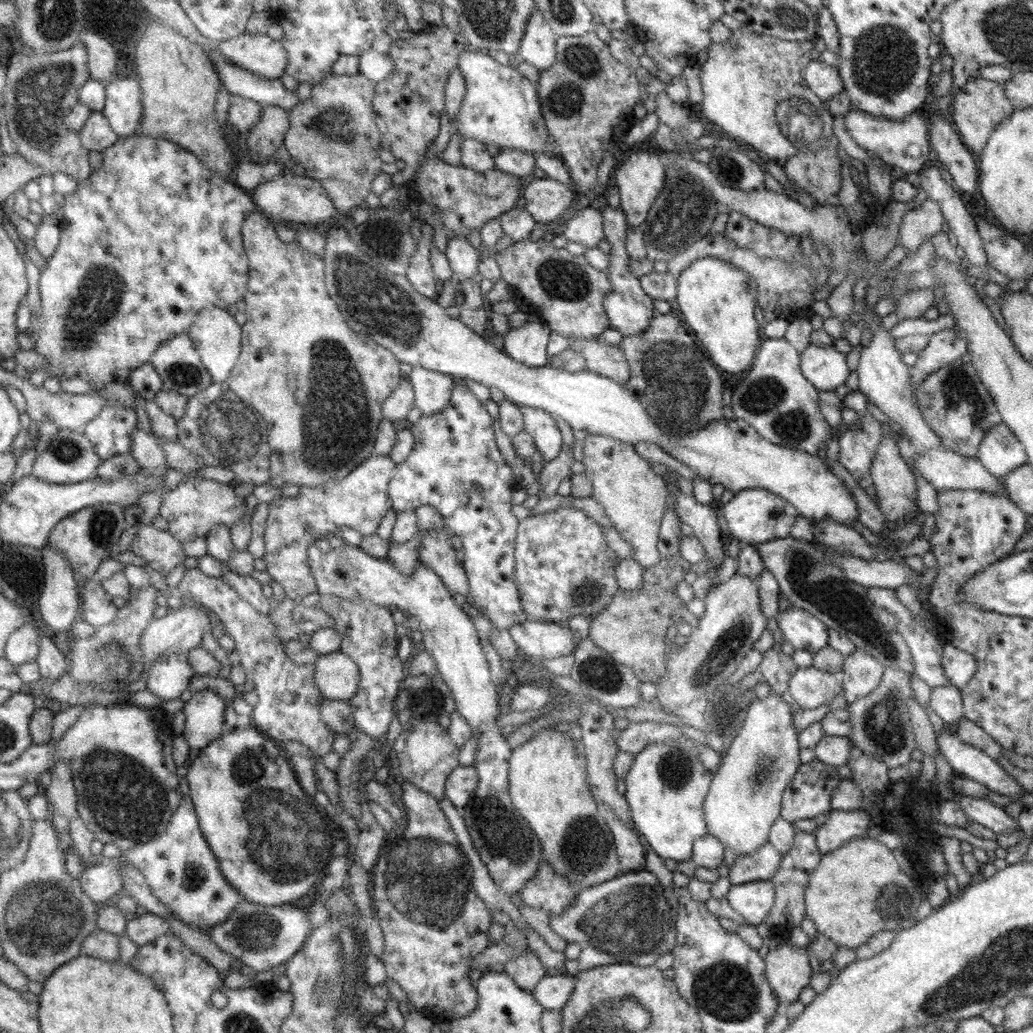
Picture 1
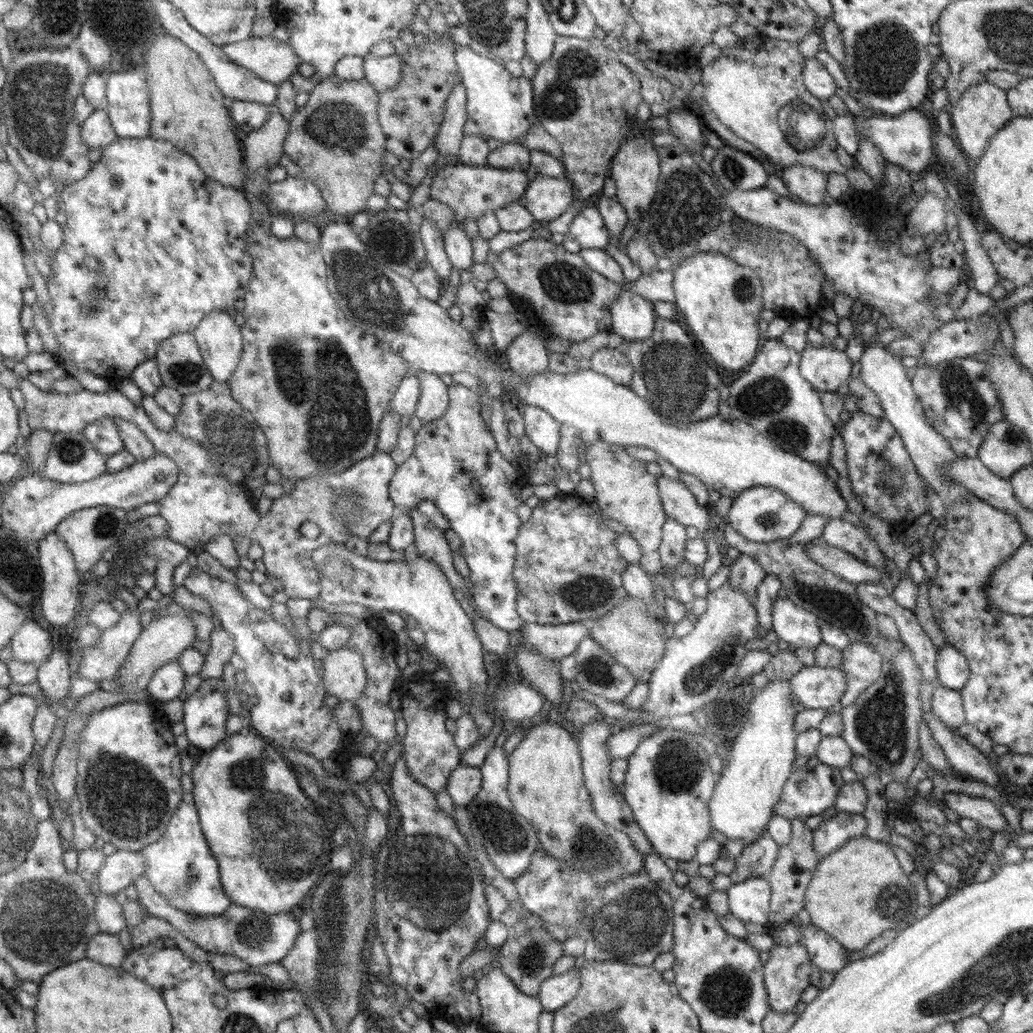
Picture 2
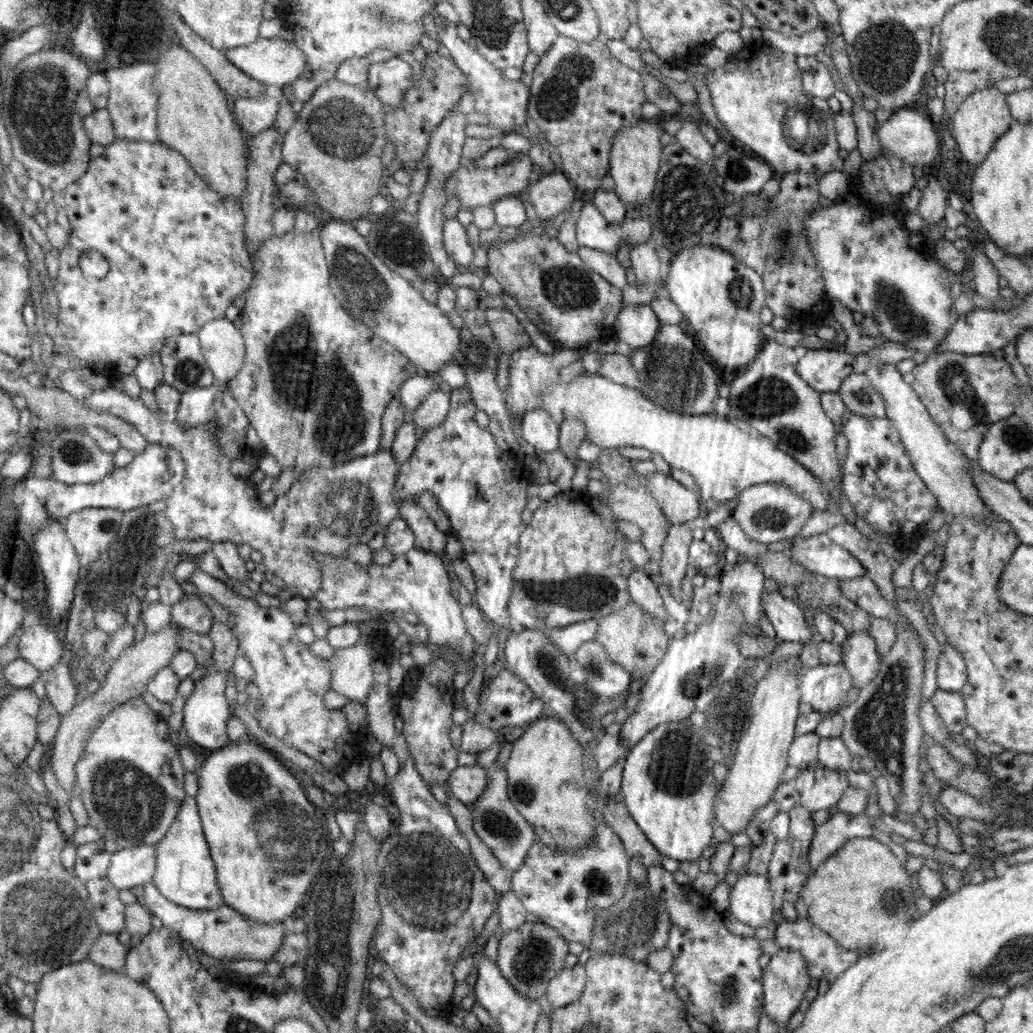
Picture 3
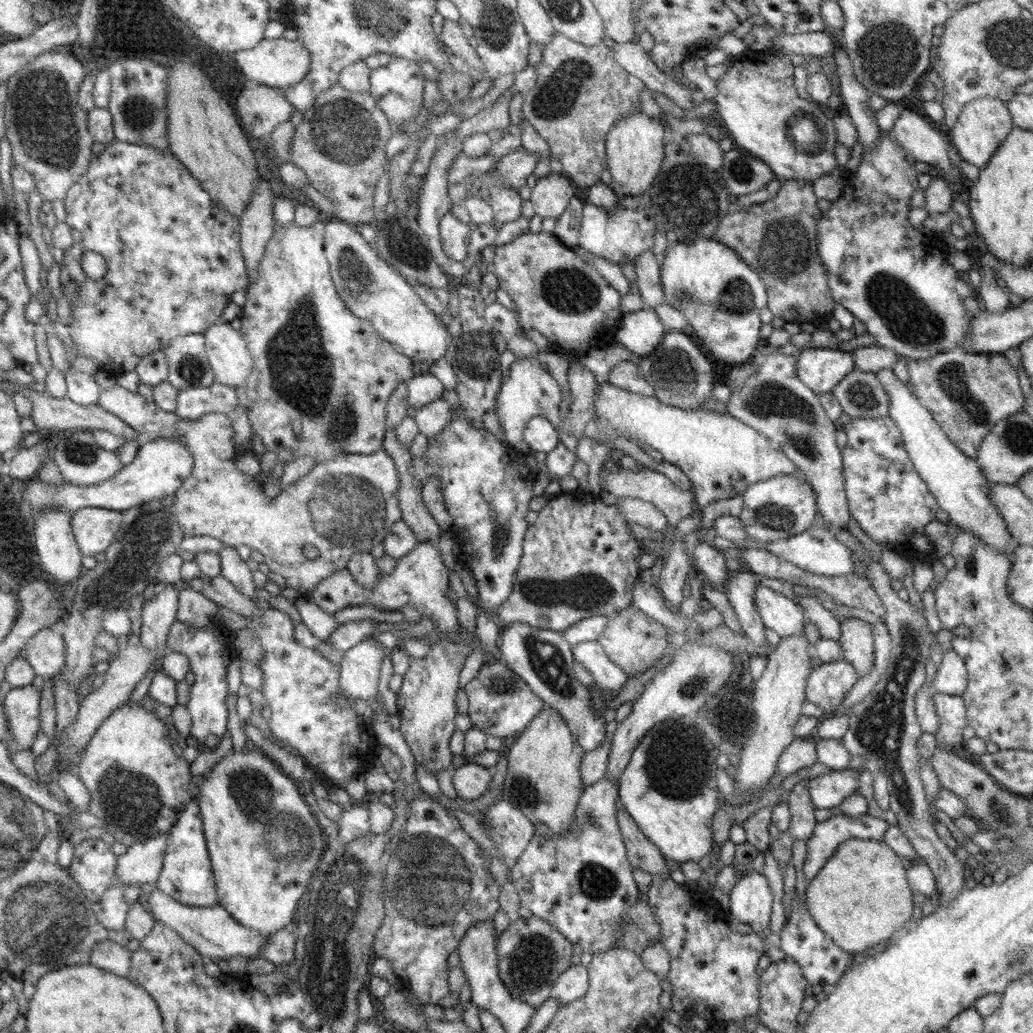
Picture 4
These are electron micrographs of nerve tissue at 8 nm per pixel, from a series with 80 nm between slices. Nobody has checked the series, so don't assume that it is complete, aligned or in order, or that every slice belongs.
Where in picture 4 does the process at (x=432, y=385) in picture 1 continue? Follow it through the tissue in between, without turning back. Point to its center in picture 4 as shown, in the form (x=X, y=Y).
(x=432, y=419)

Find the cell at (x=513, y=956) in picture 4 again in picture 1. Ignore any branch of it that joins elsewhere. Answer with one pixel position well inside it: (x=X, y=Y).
(x=526, y=970)

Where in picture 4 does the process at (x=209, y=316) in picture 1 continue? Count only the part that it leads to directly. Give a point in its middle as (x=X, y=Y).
(x=230, y=362)

